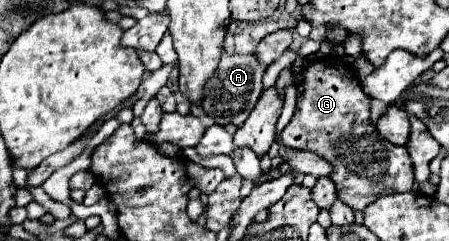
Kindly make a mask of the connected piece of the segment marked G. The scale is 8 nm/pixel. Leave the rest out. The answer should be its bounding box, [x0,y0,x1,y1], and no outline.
[280,55,414,209]

